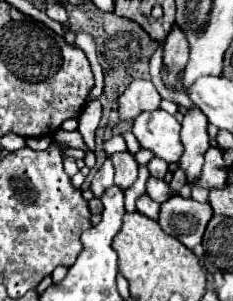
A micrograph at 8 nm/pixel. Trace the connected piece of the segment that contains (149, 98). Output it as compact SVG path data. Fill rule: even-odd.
M132 80L118 98L118 116L122 122L134 120L144 110L158 110L160 94L150 80Z

